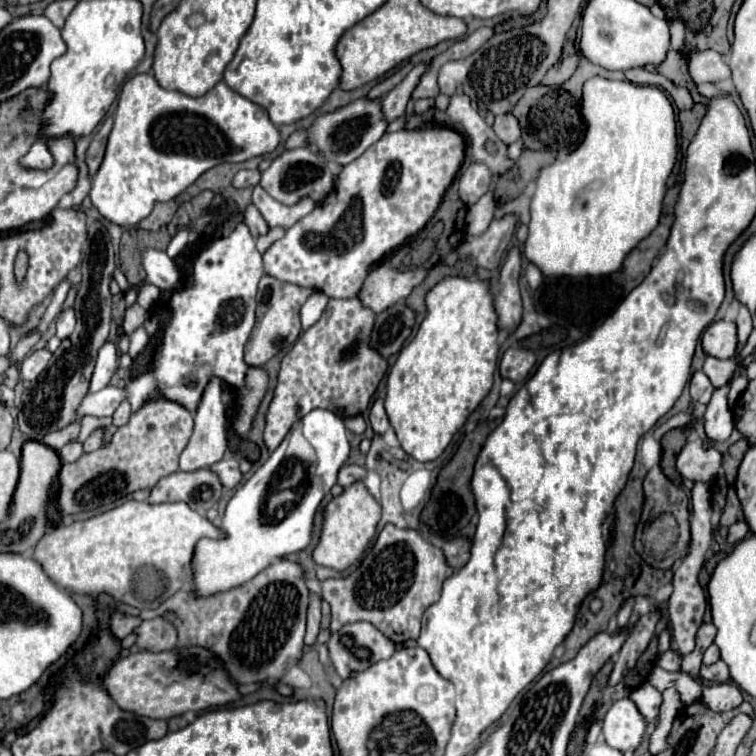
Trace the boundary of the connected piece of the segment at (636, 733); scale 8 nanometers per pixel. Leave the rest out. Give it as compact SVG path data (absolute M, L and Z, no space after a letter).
M632 699L616 701L604 715L604 737L620 753L632 753L646 741L648 721L640 715Z

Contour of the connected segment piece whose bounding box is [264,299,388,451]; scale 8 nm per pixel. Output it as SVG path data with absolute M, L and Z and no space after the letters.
M330 299L320 321L306 329L282 359L274 399L266 413L264 441L274 451L290 427L312 409L328 409L338 417L362 415L388 369L388 361L372 347L370 335L376 313L360 299Z

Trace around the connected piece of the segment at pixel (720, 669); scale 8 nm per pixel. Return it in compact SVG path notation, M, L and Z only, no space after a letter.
M716 661L712 665L702 665L700 675L702 675L702 679L706 679L710 683L726 683L726 681L730 681L728 667L722 661Z

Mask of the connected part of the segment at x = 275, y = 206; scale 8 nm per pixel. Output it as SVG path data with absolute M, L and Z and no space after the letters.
M260 185L254 187L252 193L252 205L260 211L260 215L264 217L264 221L268 223L268 227L292 227L298 219L302 219L304 215L308 215L314 209L314 201L312 199L302 199L300 203L288 207L278 203L276 199L272 199L270 195L266 195L266 191L262 191Z

